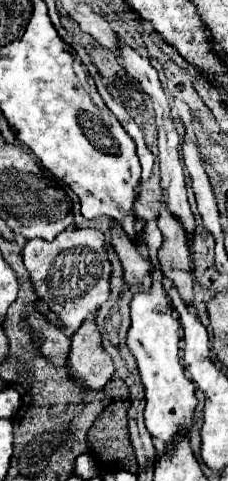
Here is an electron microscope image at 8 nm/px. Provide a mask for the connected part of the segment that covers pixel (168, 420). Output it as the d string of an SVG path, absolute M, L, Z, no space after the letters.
M161 279L153 281L153 287L147 293L135 293L131 299L131 327L127 331L127 349L131 351L137 367L139 367L139 377L145 389L145 425L153 437L163 439L165 445L171 445L175 437L181 433L179 425L191 425L193 423L193 409L197 405L195 399L195 389L191 381L185 377L183 367L179 363L179 323L175 319L173 307L167 299L167 293L161 285Z

